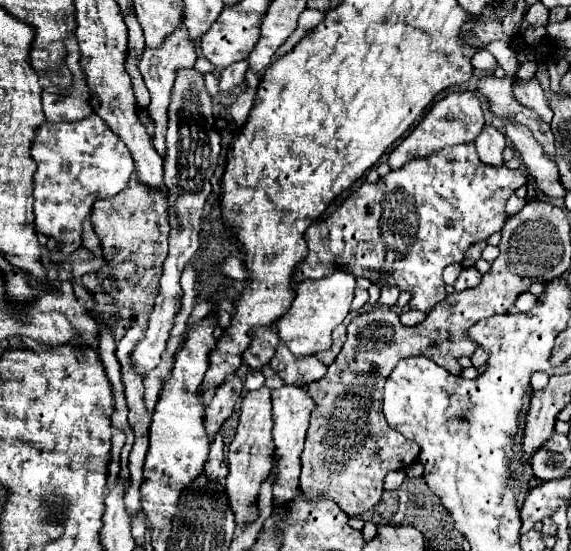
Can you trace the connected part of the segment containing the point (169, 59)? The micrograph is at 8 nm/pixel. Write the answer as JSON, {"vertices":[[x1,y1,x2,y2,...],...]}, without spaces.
{"vertices":[[182,24,172,36,168,36,162,44,162,48,144,48,144,54,140,58,140,72,144,76,144,82,146,82,146,88,150,90,150,96,152,96,152,102,148,106,148,114,150,118,154,120,154,126,156,126,156,132,154,132,154,148,156,152,164,158,166,156,166,116,168,116,168,104,170,104,170,92,172,92,172,86,174,86,174,80,176,80,176,72,180,68,192,68,194,62,196,62,198,54,196,54,196,48,192,44,192,40,188,38,186,34,186,26]]}

